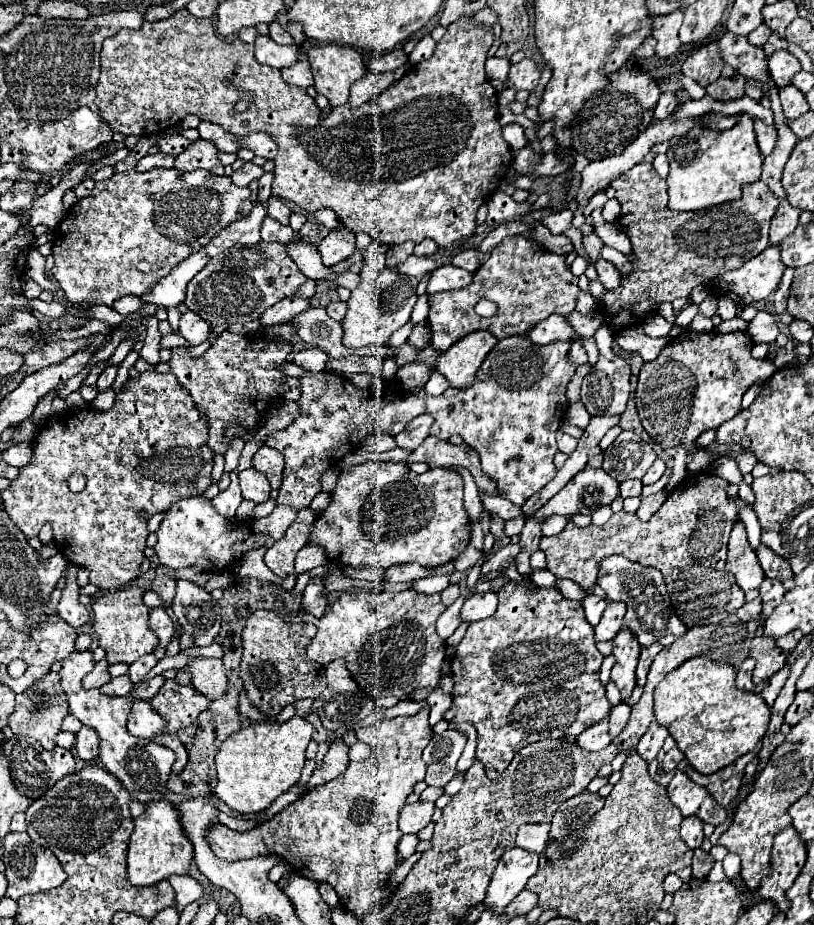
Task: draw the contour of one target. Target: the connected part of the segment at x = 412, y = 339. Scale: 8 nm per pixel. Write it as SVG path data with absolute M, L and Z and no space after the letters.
M426 323L414 325L414 329L412 329L410 337L408 337L408 343L414 345L414 347L418 347L418 349L428 347L428 343L430 343L430 329L428 329L428 325Z

